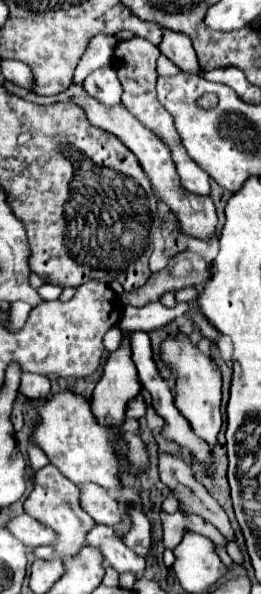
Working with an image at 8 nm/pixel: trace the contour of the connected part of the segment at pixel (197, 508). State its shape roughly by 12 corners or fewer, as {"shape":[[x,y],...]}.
{"shape":[[159,452],[159,478],[179,512],[211,522],[229,542],[225,510],[177,456]]}

